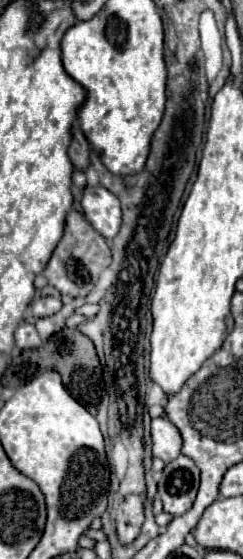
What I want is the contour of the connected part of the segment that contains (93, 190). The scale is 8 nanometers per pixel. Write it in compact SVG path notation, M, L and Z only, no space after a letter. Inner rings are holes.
M85 186L81 190L81 206L85 218L93 224L93 228L105 236L113 238L121 226L121 206L115 194L111 194L103 186Z

